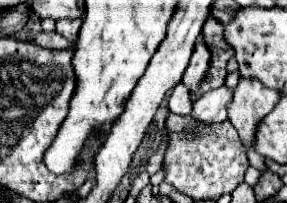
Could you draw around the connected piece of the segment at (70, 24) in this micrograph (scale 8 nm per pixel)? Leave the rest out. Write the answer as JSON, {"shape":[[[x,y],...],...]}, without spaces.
{"shape":[[[76,18],[76,20],[56,20],[56,32],[62,34],[64,38],[68,38],[70,42],[76,42],[80,24],[82,24],[80,18]]]}

